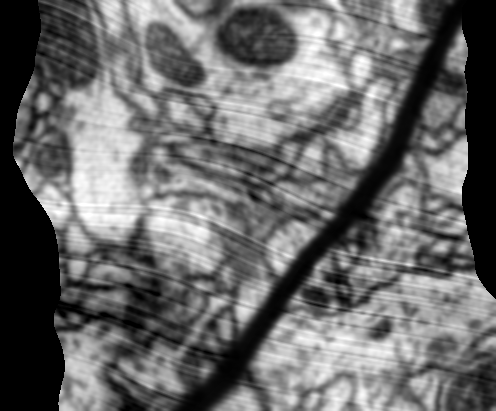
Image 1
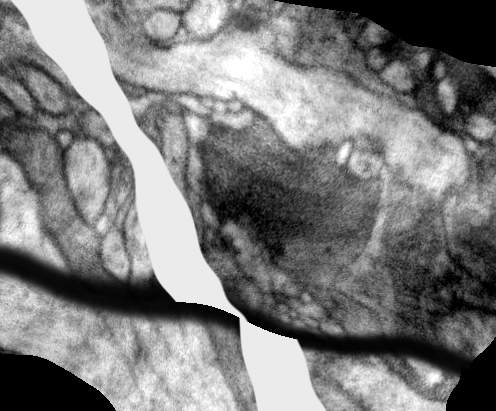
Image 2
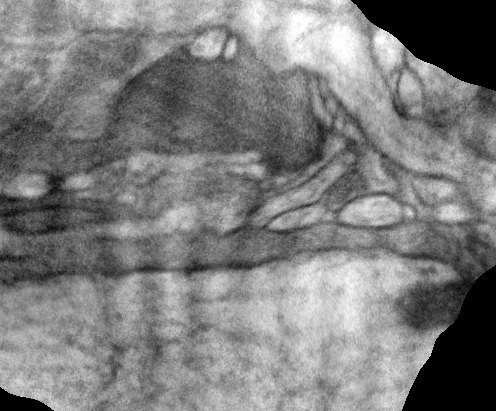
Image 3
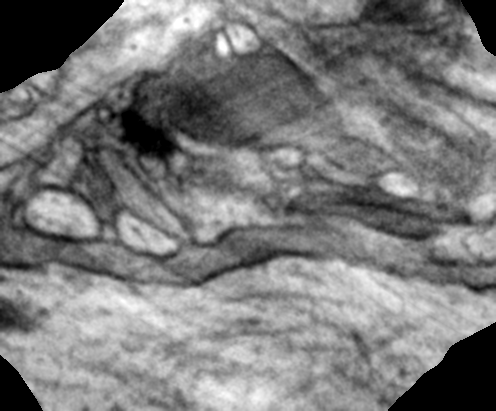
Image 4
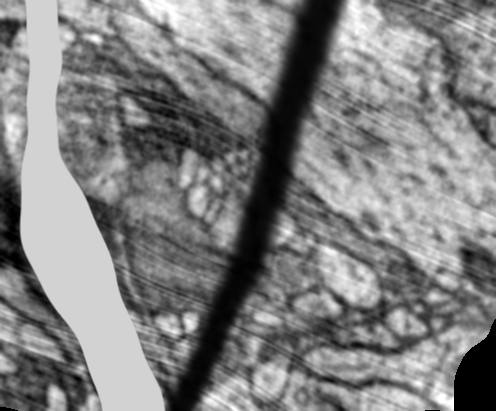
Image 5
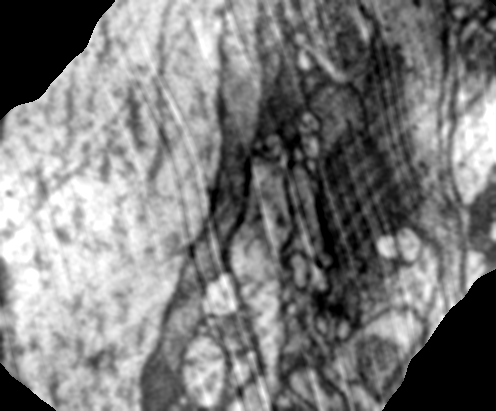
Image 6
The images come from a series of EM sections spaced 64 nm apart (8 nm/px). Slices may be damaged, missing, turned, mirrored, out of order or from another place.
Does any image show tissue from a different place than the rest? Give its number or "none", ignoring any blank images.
1

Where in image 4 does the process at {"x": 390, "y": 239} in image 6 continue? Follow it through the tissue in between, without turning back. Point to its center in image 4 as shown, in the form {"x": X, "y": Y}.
{"x": 223, "y": 45}

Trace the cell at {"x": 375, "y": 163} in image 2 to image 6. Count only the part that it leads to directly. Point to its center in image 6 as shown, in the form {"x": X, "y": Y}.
{"x": 408, "y": 238}

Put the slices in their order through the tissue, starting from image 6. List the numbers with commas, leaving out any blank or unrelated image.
6, 5, 4, 3, 2

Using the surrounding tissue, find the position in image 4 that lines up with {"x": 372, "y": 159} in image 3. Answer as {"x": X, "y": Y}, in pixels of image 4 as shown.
{"x": 63, "y": 145}

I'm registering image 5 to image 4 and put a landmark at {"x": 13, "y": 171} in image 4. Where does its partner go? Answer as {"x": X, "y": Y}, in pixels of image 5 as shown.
{"x": 362, "y": 335}

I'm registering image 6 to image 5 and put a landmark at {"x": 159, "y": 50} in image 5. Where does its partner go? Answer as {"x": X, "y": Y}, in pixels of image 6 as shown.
{"x": 237, "y": 26}

